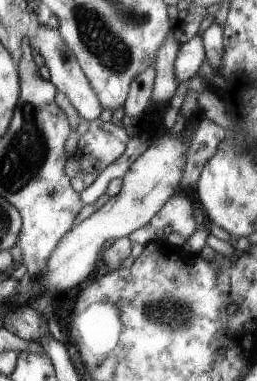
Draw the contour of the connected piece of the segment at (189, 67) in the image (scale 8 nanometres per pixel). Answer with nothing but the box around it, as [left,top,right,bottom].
[173,30,206,85]

